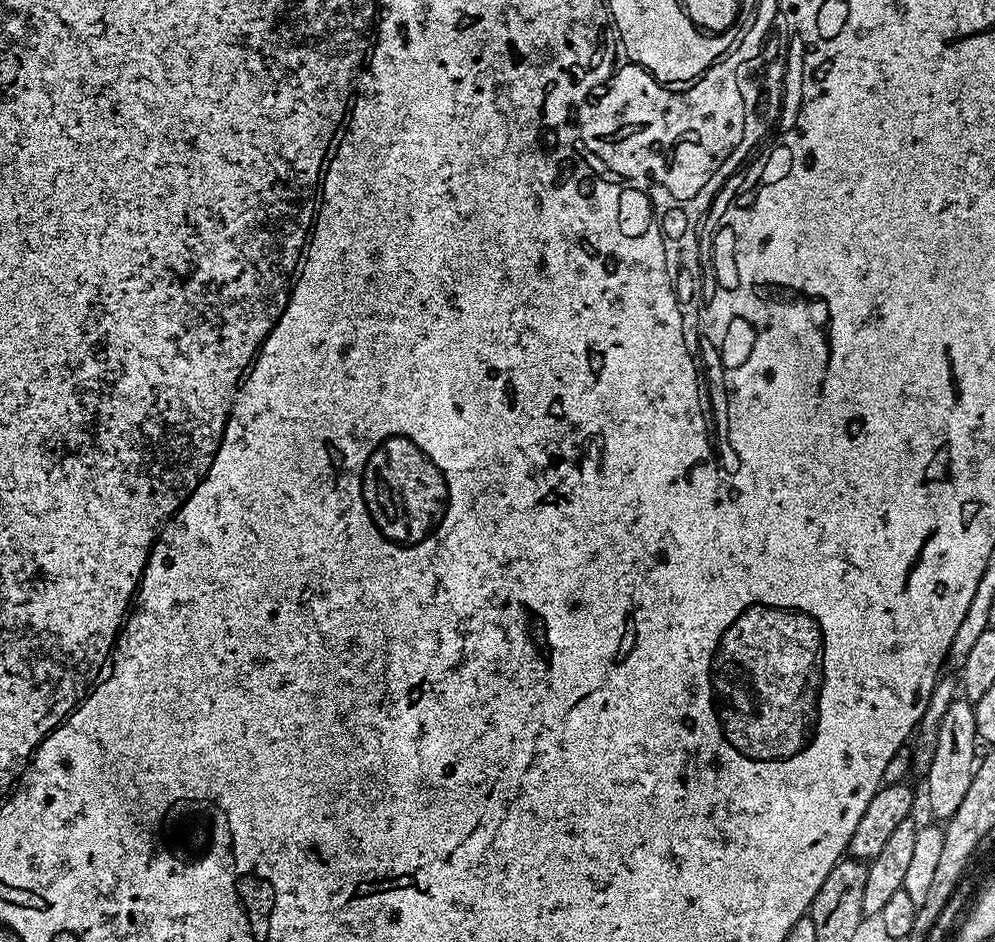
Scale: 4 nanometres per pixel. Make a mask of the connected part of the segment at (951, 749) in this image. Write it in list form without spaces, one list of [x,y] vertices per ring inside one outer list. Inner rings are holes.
[[[957,698],[942,717],[942,724],[938,728],[933,761],[930,763],[926,779],[928,808],[937,816],[937,818],[935,817],[937,821],[950,820],[955,811],[958,810],[958,806],[961,805],[966,790],[969,790],[972,774],[978,763],[976,744],[978,745],[978,737],[974,722],[974,707],[969,701]]]

